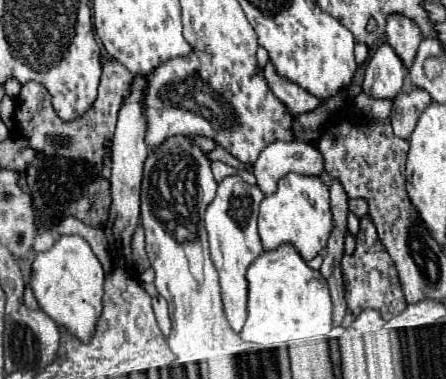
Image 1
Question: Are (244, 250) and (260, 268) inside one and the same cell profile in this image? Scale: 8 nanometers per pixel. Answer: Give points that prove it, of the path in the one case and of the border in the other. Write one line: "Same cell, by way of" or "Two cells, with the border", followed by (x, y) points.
Two cells, with the border (239, 333), (245, 324), (247, 316), (248, 283), (245, 275), (249, 265), (259, 255), (262, 255), (264, 251)

